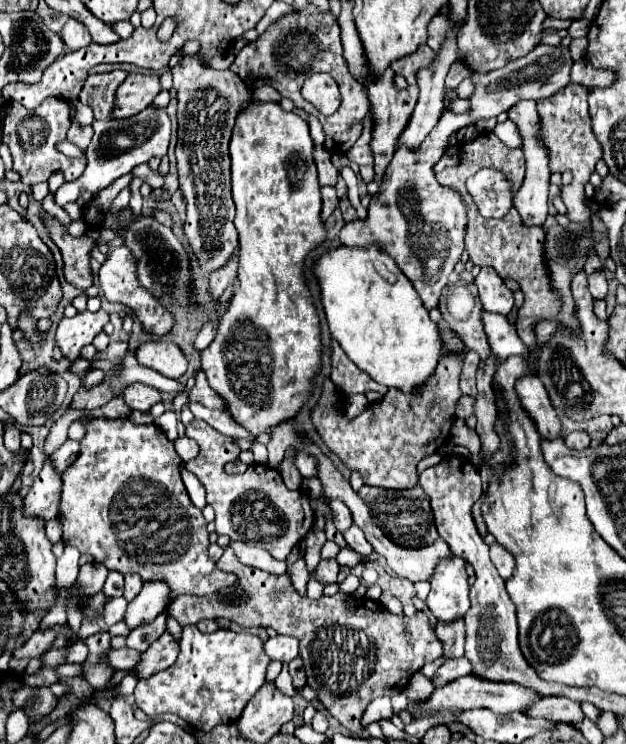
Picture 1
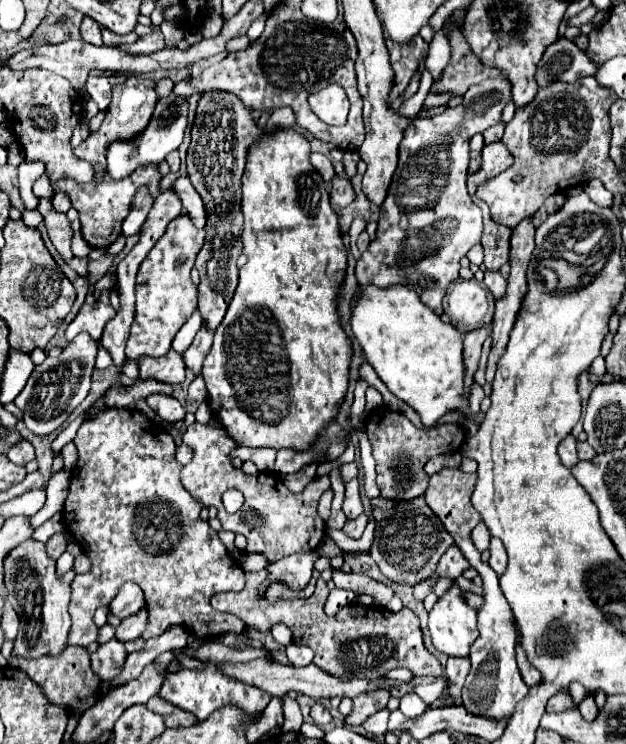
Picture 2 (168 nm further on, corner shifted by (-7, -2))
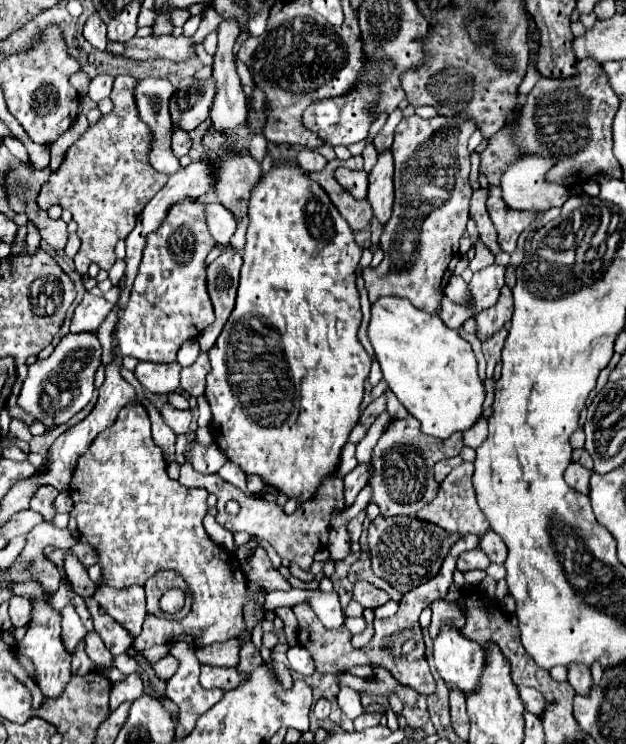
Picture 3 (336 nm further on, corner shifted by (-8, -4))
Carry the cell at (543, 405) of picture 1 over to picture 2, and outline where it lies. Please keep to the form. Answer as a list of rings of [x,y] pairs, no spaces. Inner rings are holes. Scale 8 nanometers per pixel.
[[[567,436],[567,440],[561,442],[559,446],[559,456],[561,456],[561,462],[567,466],[567,468],[573,468],[579,458],[577,458],[577,450],[575,450],[575,438],[573,436]]]

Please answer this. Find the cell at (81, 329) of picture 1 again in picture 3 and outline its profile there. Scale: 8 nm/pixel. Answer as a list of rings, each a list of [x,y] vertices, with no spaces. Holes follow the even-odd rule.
[[[90,292],[84,294],[82,302],[74,310],[74,318],[70,322],[70,332],[96,332],[104,318],[112,312],[112,304],[102,296],[94,296]]]

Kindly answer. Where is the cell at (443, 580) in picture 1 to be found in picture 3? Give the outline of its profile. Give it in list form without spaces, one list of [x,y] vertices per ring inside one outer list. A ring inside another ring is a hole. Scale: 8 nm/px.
[[[444,624],[438,632],[438,636],[434,638],[434,662],[436,668],[440,672],[440,676],[446,680],[448,686],[458,686],[460,690],[464,690],[466,694],[476,686],[482,668],[484,668],[484,650],[482,646],[478,646],[478,642],[468,640],[460,628],[456,628],[454,624]]]

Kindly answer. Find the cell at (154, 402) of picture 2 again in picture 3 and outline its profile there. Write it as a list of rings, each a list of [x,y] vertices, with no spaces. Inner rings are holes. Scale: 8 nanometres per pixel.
[[[164,404],[164,406],[160,408],[160,414],[162,414],[164,422],[166,422],[176,434],[186,434],[186,430],[188,430],[188,426],[190,426],[190,420],[192,420],[190,410],[178,410],[178,408],[170,406],[170,404]]]

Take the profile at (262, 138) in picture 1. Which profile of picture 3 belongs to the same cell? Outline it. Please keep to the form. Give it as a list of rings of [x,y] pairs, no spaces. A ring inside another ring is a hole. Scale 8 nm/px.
[[[286,162],[286,164],[276,164],[272,166],[270,172],[262,174],[258,184],[252,188],[250,202],[248,202],[248,232],[246,232],[246,248],[244,248],[244,264],[240,270],[240,286],[238,286],[238,298],[236,306],[220,332],[216,344],[212,346],[210,354],[210,374],[206,376],[206,400],[210,402],[212,414],[214,414],[214,424],[210,424],[214,442],[218,444],[220,450],[226,452],[228,460],[236,462],[242,466],[246,474],[260,474],[266,484],[278,488],[280,492],[288,494],[290,498],[298,498],[300,502],[306,502],[306,498],[312,498],[316,492],[316,486],[330,476],[340,460],[340,450],[346,444],[346,438],[354,424],[360,418],[360,402],[364,396],[364,380],[368,378],[370,372],[370,356],[364,350],[364,346],[358,340],[358,326],[362,320],[360,312],[360,294],[356,288],[356,276],[354,268],[358,266],[362,258],[362,248],[354,242],[354,234],[340,218],[336,206],[328,198],[328,194],[320,188],[318,182],[314,182],[298,164]]]

